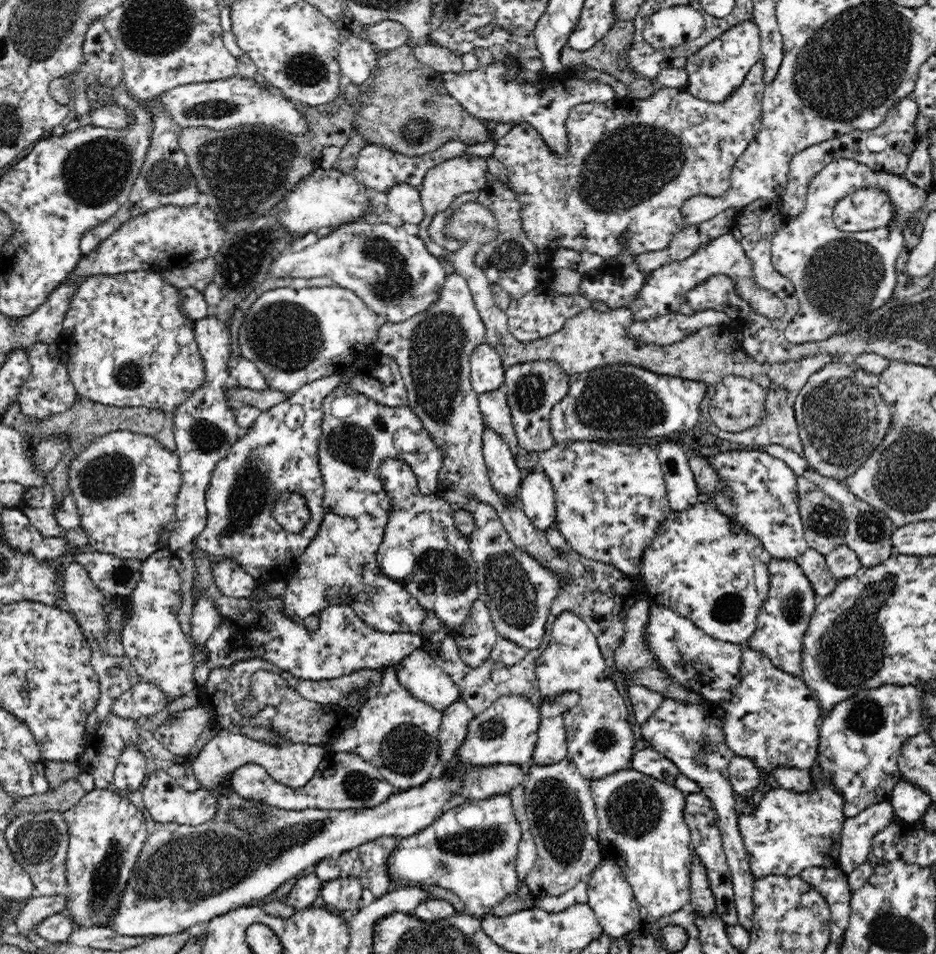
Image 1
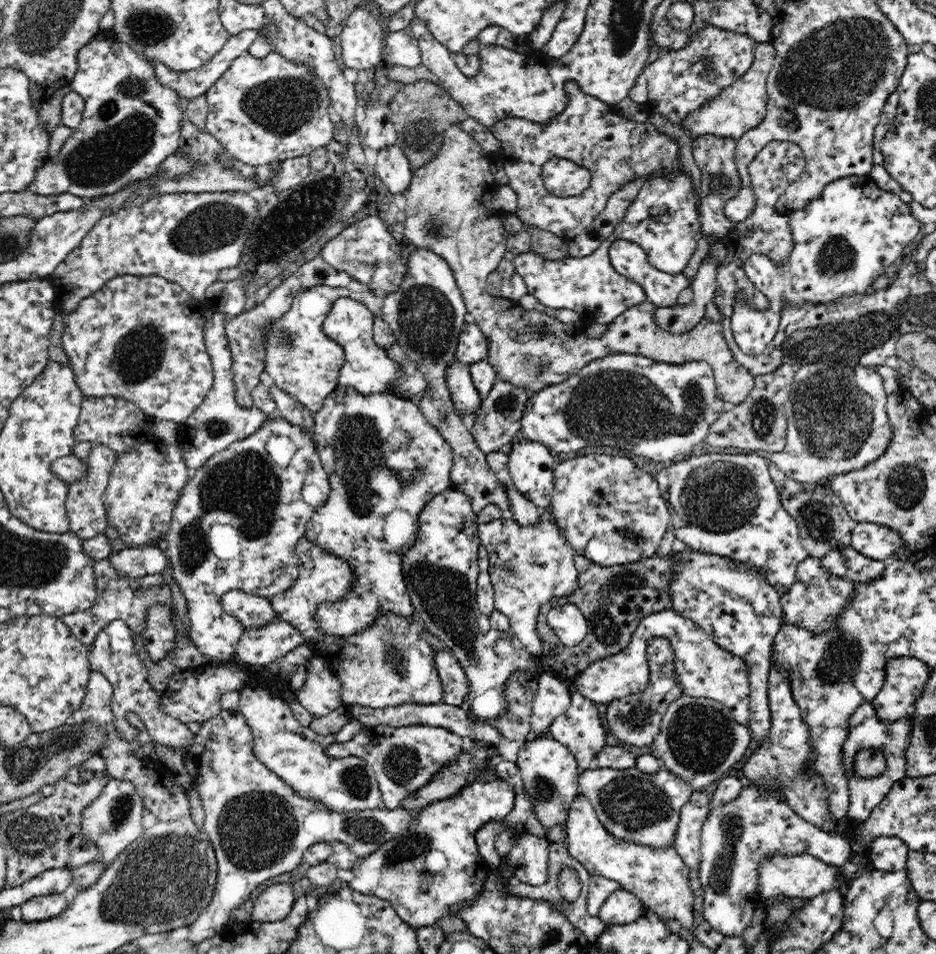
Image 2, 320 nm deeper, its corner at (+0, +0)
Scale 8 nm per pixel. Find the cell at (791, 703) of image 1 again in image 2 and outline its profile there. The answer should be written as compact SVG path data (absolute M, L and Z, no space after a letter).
M752 783L745 784L740 796L729 804L711 810L708 820L701 830L700 845L700 862L697 871L704 891L699 899L704 919L714 930L725 937L737 936L738 938L742 938L744 930L752 925L754 906L764 905L764 898L756 892L760 862L782 854L788 857L806 853L826 864L840 868L853 855L850 842L846 841L841 834L824 832L818 827L806 823L802 817L786 805L786 801L782 801L782 795L776 789L758 789L758 786L752 785Z

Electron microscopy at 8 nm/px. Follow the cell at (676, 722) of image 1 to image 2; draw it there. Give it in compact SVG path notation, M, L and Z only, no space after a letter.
M683 694L669 704L652 744L668 771L680 776L693 791L702 792L740 762L752 738L749 727L734 720L725 704Z

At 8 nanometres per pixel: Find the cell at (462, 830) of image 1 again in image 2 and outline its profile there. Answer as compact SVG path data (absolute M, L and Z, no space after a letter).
M505 780L471 782L456 796L428 804L415 816L408 829L394 836L388 843L382 844L372 855L366 856L361 864L351 869L354 878L348 886L356 892L387 900L396 910L398 917L414 929L434 925L440 918L451 913L450 906L473 900L482 892L485 880L497 867L480 856L475 837L477 830L484 828L484 824L504 820L512 812L515 802L514 786Z

